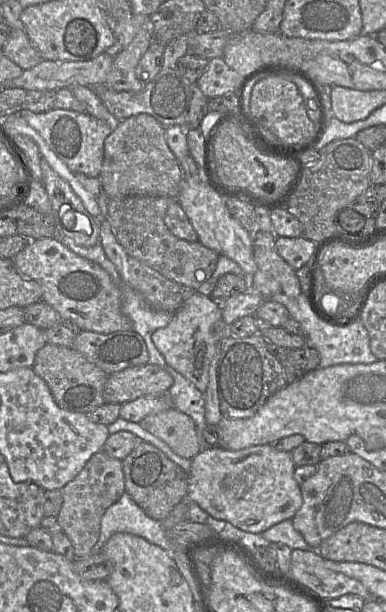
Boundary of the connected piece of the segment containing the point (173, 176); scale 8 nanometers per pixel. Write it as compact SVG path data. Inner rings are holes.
M138 114L116 123L116 128L106 137L104 141L104 156L101 171L98 177L101 183L101 187L109 199L122 198L130 195L165 196L175 199L177 198L182 185L182 169L175 155L167 145L165 139L165 130L166 128L149 114Z

